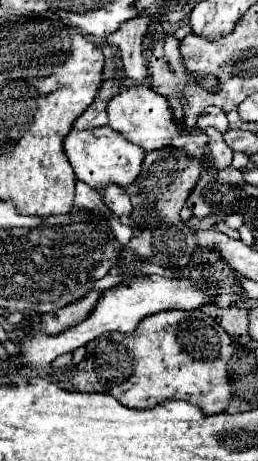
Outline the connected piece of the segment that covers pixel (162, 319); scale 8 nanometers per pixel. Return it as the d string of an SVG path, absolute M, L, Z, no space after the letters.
M161 311L145 317L133 333L103 333L87 343L87 355L81 365L71 369L71 383L77 391L99 391L113 395L125 407L145 409L165 399L183 399L199 405L205 413L223 413L231 387L227 377L227 361L233 355L233 339L203 311Z

